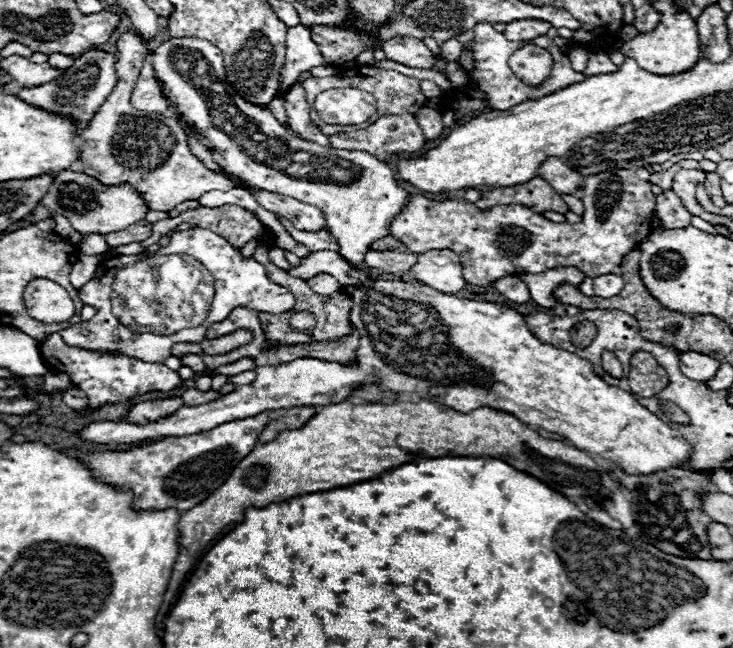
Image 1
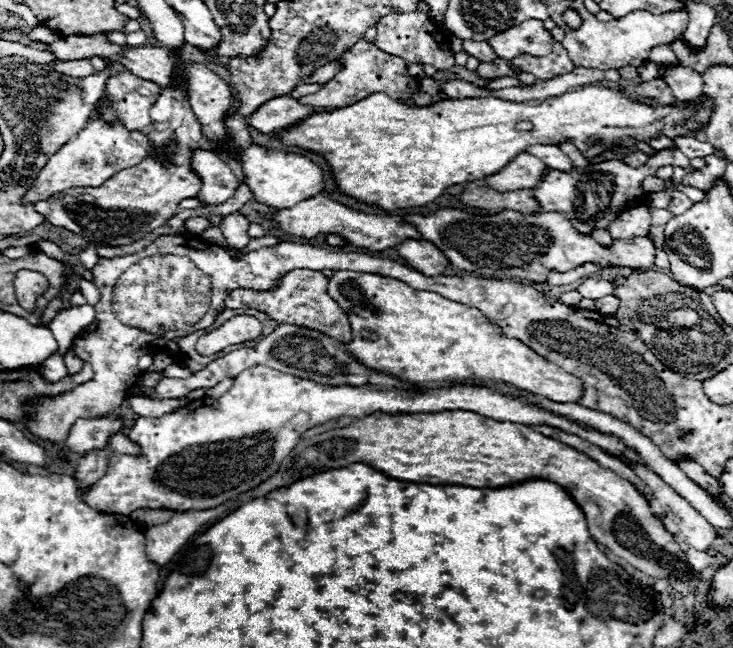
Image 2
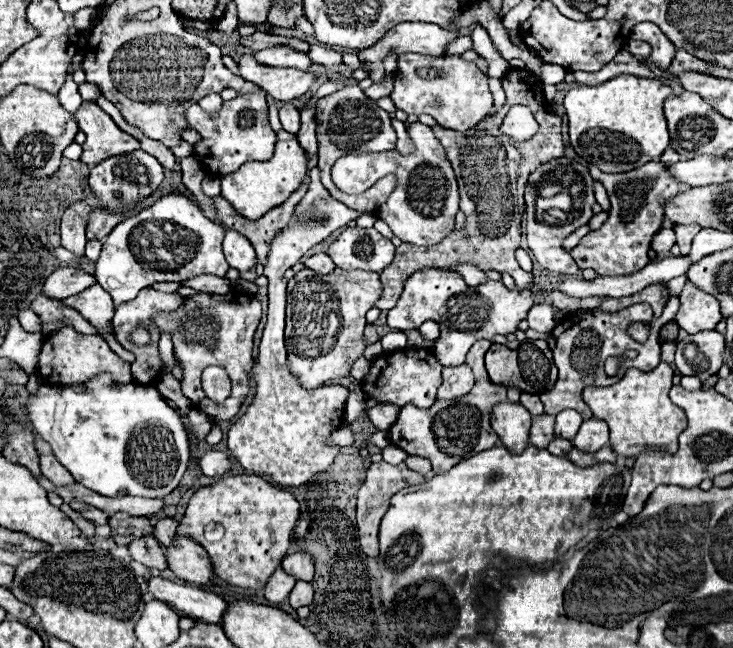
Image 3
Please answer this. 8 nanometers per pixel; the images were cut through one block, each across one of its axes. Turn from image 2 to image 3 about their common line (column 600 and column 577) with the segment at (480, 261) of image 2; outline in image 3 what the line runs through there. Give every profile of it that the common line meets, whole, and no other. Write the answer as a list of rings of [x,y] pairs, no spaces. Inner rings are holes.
[[[654,160],[624,174],[604,174],[604,172],[600,174],[600,170],[594,165],[589,166],[589,172],[596,182],[604,184],[604,188],[610,192],[608,198],[616,202],[612,202],[606,224],[600,230],[586,234],[572,250],[572,258],[576,260],[580,270],[592,268],[600,276],[624,276],[624,274],[638,272],[640,268],[644,268],[644,264],[650,262],[648,258],[650,242],[652,236],[662,226],[666,200],[672,200],[680,192],[690,190],[690,186],[678,182],[668,172],[666,164]]]

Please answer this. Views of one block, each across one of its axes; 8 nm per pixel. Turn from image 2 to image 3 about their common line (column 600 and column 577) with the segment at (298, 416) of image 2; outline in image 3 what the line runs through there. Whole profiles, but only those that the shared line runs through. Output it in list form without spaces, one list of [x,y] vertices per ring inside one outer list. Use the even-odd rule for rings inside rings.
[[[596,418],[586,420],[582,422],[572,444],[582,452],[598,452],[600,448],[608,446],[608,426]]]

